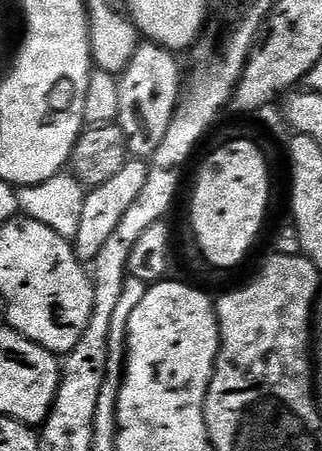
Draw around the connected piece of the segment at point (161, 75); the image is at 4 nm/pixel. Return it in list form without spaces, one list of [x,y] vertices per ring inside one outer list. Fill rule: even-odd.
[[[152,42],[138,43],[135,54],[125,72],[119,76],[119,115],[116,123],[120,124],[123,134],[127,138],[130,153],[137,158],[151,158],[155,150],[167,138],[167,126],[171,126],[171,118],[177,109],[177,102],[183,91],[183,68],[177,65],[178,57],[169,49]]]

